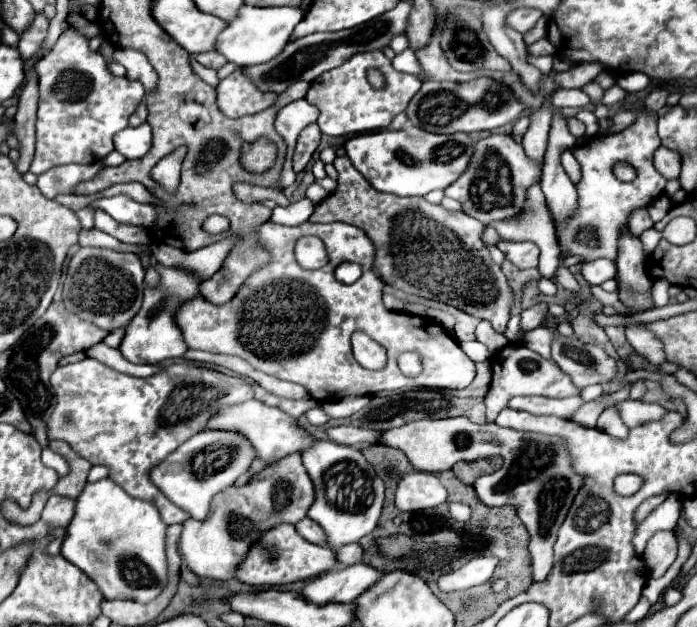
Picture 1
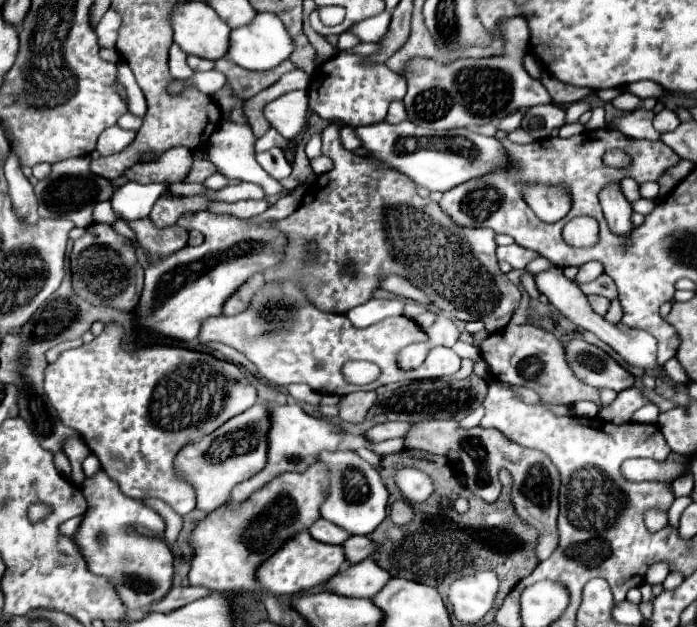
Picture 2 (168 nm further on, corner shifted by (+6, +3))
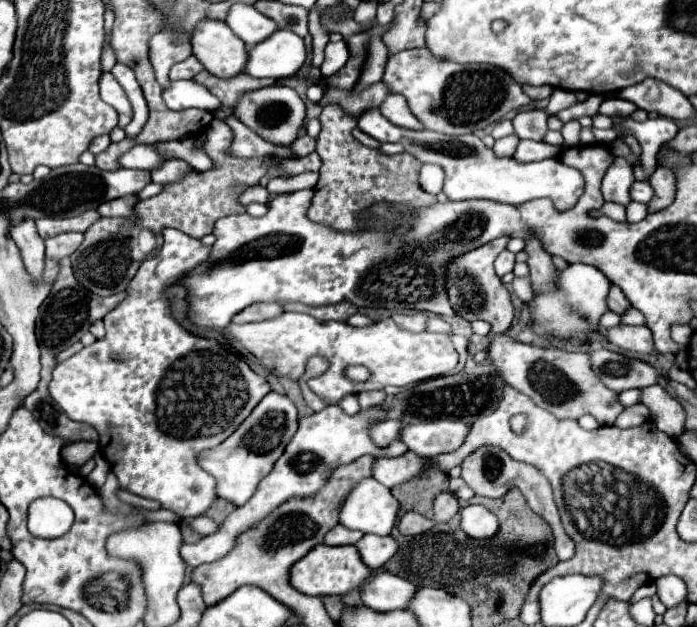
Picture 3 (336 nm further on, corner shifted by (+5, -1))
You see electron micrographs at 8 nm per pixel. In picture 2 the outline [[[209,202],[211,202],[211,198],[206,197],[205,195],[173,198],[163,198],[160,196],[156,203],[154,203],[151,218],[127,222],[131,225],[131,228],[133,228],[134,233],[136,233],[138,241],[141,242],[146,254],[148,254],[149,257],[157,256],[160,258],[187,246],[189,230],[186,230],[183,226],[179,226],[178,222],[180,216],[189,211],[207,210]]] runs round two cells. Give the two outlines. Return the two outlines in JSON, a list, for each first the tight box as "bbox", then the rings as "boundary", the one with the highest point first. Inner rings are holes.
[{"bbox":[151,195,211,228],"boundary":[[[205,195],[163,198],[160,196],[154,203],[151,221],[159,228],[177,224],[180,216],[189,211],[207,210],[211,198]]]},{"bbox":[127,218,189,257],"boundary":[[[151,218],[127,222],[133,228],[138,241],[141,242],[149,257],[167,256],[187,246],[189,230],[179,226],[178,223],[159,228]]]}]

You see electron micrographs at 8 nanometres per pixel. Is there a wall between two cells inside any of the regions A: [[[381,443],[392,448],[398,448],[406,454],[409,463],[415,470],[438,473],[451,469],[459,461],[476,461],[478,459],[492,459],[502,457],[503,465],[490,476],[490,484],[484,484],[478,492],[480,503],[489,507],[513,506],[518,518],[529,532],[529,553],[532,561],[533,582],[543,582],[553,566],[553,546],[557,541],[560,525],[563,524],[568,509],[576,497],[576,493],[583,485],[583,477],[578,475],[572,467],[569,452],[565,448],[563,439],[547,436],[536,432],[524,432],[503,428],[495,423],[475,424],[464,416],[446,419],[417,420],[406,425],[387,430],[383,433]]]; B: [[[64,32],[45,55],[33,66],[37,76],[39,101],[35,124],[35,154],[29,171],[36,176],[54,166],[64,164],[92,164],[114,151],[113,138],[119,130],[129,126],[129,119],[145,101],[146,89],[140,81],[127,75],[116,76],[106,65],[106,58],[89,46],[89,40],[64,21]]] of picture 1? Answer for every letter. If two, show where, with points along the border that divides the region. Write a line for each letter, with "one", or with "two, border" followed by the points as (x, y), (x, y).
A: one
B: one

